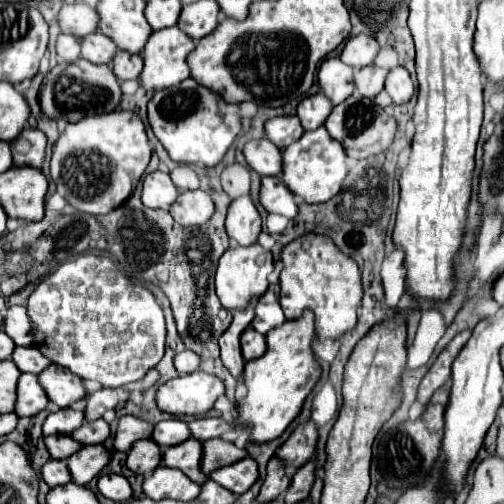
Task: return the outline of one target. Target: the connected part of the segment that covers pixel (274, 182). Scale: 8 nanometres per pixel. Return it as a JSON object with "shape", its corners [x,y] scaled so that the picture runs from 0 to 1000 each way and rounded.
{"shape":[[[554,349],[518,357],[518,409],[530,421],[558,425],[569,433],[585,433],[593,425],[593,409],[585,401],[581,381],[562,365]]]}

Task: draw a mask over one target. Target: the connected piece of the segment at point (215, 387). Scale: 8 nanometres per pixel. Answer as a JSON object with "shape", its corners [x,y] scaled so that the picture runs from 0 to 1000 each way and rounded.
{"shape":[[[383,738],[371,746],[351,746],[315,766],[308,798],[315,813],[347,825],[395,825],[423,810],[427,794],[446,778],[442,758],[407,738]]]}

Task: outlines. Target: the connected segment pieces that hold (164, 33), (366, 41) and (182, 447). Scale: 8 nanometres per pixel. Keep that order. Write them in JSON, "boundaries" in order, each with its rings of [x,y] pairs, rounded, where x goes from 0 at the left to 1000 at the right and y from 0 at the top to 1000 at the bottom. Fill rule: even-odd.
{"boundaries":[[[[355,52],[304,63],[284,99],[288,131],[280,167],[292,179],[315,179],[375,155],[379,135],[371,127],[371,111],[379,99],[387,99],[383,75],[363,67]]],[[[712,67],[712,71],[700,71],[685,83],[685,95],[677,103],[677,119],[700,135],[720,135],[744,119],[752,99],[756,99],[756,91],[740,71]]],[[[375,869],[359,881],[323,889],[323,921],[335,929],[355,929],[383,956],[403,960],[411,944],[403,944],[403,937],[395,933],[395,901],[399,901],[399,881],[387,869]]]]}

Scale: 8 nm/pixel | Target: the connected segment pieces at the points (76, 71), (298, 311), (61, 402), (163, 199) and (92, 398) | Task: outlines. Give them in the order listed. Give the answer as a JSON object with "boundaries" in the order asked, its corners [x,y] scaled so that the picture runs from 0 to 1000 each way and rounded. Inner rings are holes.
{"boundaries":[[[[157,115],[153,123],[129,127],[125,139],[105,135],[89,151],[77,183],[77,206],[85,226],[105,238],[125,234],[133,242],[157,242],[169,230],[224,222],[236,210],[236,202],[240,202],[240,175],[220,131],[192,131],[165,115]]],[[[609,464],[609,472],[589,472],[585,480],[569,484],[562,492],[562,536],[558,536],[558,583],[554,599],[569,627],[569,635],[589,635],[601,627],[605,615],[617,615],[625,623],[625,663],[633,675],[673,675],[681,663],[704,655],[708,647],[708,611],[720,591],[720,567],[708,520],[700,512],[688,512],[661,480],[657,472],[641,472],[629,464]]],[[[101,722],[81,742],[73,742],[73,750],[97,794],[109,798],[117,810],[133,810],[169,786],[161,754],[125,726]]],[[[304,341],[292,345],[284,357],[284,405],[292,413],[335,413],[355,389],[355,377],[339,361],[339,349],[331,341]]],[[[244,766],[240,770],[200,770],[185,782],[173,782],[173,790],[169,790],[169,798],[173,798],[169,833],[185,837],[185,833],[200,829],[208,813],[228,810],[236,798],[248,798],[252,790],[256,790],[256,774]]]]}

